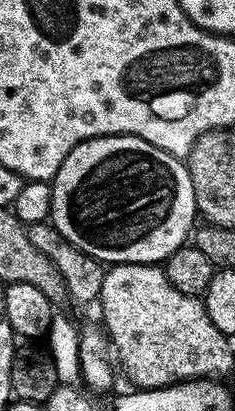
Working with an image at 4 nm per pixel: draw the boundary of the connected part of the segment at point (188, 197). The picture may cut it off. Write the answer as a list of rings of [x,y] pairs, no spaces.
[[[96,136],[74,146],[74,150],[66,154],[51,185],[51,223],[71,244],[78,246],[78,250],[108,266],[159,265],[186,244],[198,220],[194,182],[190,182],[187,163],[137,136]]]

